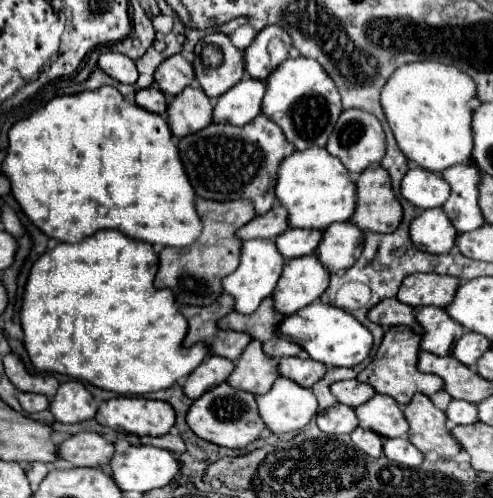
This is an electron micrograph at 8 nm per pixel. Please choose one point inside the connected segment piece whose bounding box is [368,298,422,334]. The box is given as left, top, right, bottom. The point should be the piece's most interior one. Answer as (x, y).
(389, 312)

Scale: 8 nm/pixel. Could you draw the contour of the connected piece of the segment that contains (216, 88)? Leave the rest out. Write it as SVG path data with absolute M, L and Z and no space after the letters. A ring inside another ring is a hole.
M212 34L206 36L194 50L194 70L196 78L202 86L202 90L216 100L226 90L230 90L234 84L238 84L244 78L244 52L238 50L226 36ZM204 46L216 46L222 52L222 64L216 68L208 68L202 62L202 48Z

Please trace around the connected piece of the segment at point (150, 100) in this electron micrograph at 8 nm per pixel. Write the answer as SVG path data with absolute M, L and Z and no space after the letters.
M156 86L138 90L138 92L136 92L136 104L138 104L140 108L146 108L148 112L154 112L154 114L164 114L166 108L168 108L166 94L160 92Z

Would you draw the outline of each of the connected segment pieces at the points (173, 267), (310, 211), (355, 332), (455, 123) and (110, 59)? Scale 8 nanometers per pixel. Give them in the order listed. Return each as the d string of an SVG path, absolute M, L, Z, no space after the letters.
M198 198L196 210L204 220L204 232L200 238L186 248L164 248L160 252L160 268L156 274L156 288L170 288L178 300L178 304L192 306L208 306L220 298L222 278L232 274L240 264L240 248L242 240L236 238L236 230L248 224L256 212L254 204L248 200L232 200L232 202L212 202Z
M318 146L294 152L280 164L274 192L276 200L288 208L288 220L294 228L326 230L334 222L350 220L356 208L356 182L352 180L350 172L340 160L336 160L336 156Z
M324 302L310 304L298 310L296 314L286 316L280 322L280 332L282 336L300 344L310 358L326 366L356 366L370 356L374 344L370 330L364 324L360 324L350 312Z
M434 60L412 62L412 64L400 66L382 88L382 108L392 126L392 132L396 136L400 150L406 154L410 162L416 162L418 166L438 172L438 174L442 174L444 168L470 160L470 152L474 146L474 138L472 138L472 112L474 110L470 102L474 98L476 98L476 82L466 72L460 72L458 68L440 64Z
M106 52L106 54L100 56L98 66L100 66L108 76L112 76L114 80L118 80L118 82L122 82L122 84L134 84L134 82L138 80L138 70L136 70L134 60L130 60L130 58L124 56L124 54Z

